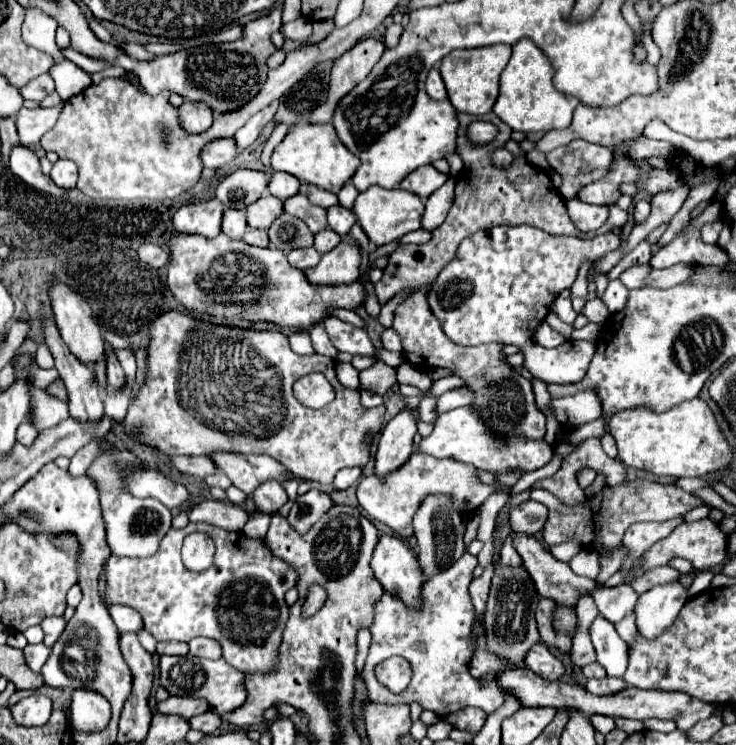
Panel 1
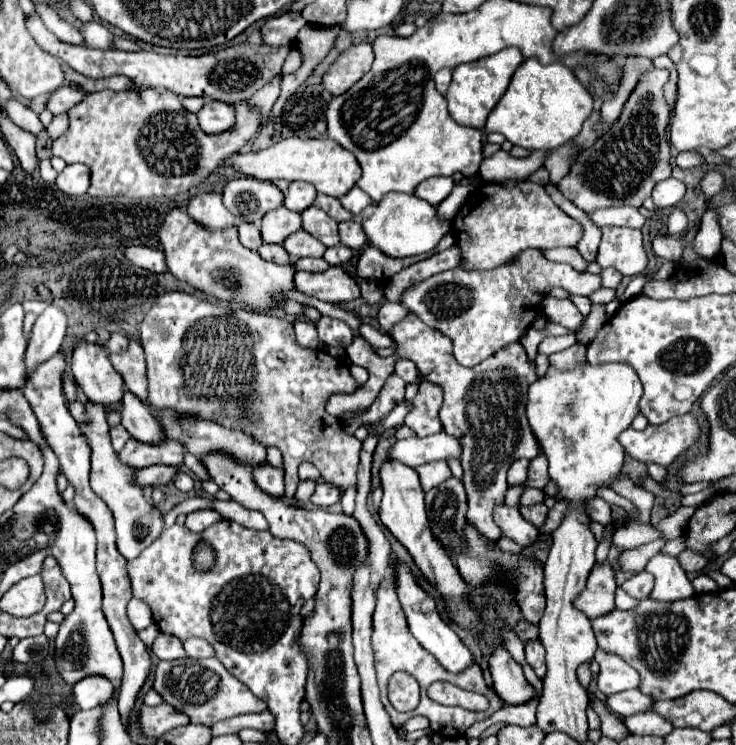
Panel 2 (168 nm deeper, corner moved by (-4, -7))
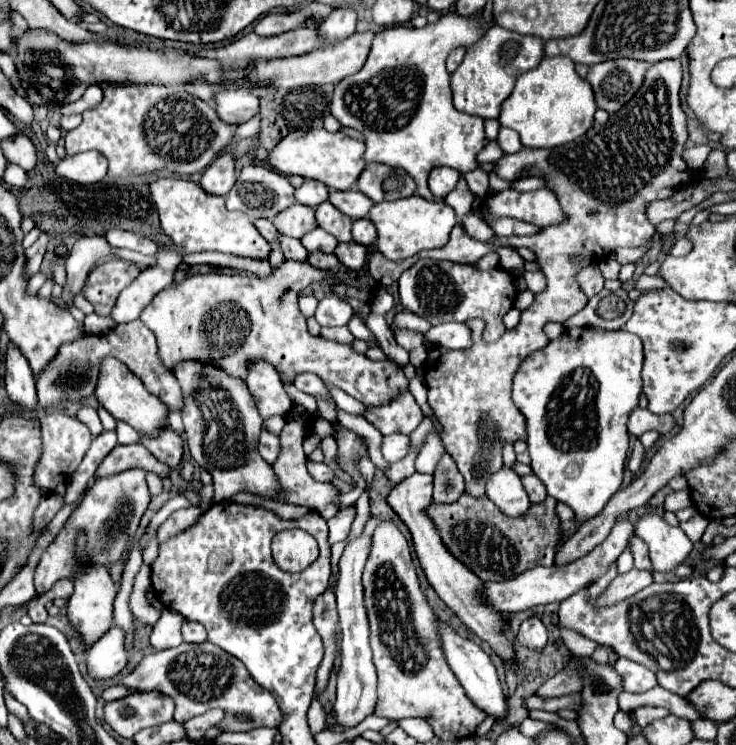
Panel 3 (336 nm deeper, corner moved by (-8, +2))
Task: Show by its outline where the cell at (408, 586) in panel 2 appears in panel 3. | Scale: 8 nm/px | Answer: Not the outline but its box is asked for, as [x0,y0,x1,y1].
[437,619,507,719]

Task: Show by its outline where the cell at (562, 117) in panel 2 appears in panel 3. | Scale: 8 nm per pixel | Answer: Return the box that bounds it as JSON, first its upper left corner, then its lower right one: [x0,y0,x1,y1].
[499,55,597,147]

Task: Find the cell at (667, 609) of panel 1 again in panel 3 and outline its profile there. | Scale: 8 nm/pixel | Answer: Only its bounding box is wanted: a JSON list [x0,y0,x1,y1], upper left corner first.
[635,513,693,573]

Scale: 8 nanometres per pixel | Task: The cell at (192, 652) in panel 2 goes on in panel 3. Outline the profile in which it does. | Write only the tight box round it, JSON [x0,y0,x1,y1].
[181,621,207,643]

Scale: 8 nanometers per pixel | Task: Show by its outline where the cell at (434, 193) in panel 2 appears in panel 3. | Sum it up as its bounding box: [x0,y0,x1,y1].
[429,167,459,197]

